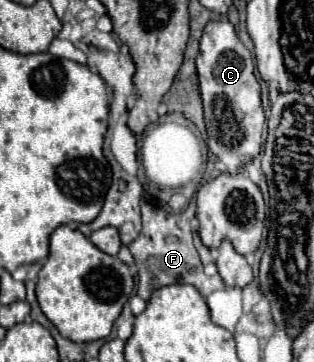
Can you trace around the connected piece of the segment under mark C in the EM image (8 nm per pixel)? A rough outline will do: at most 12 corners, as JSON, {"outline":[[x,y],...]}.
{"outline":[[228,19],[196,57],[208,147],[230,173],[260,153],[254,59]]}

